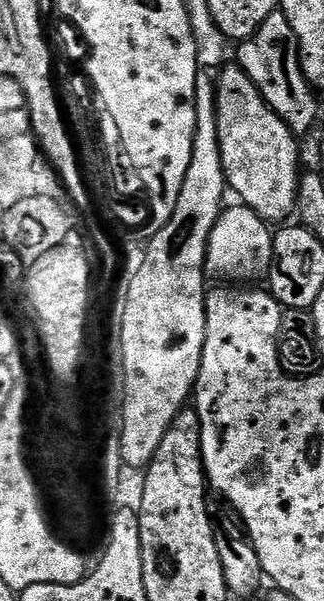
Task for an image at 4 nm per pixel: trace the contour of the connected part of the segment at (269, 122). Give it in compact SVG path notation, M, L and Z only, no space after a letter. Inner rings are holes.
M225 65L217 75L217 132L219 133L219 153L223 157L223 173L230 192L238 195L240 202L250 212L269 223L281 225L288 215L294 214L297 205L297 180L303 174L301 155L297 152L298 136L265 103L257 86L247 77L241 66Z

